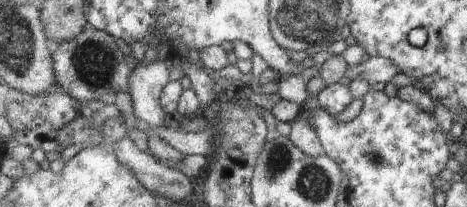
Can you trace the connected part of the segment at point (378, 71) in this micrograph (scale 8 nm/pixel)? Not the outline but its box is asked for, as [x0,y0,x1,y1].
[343,57,401,86]

